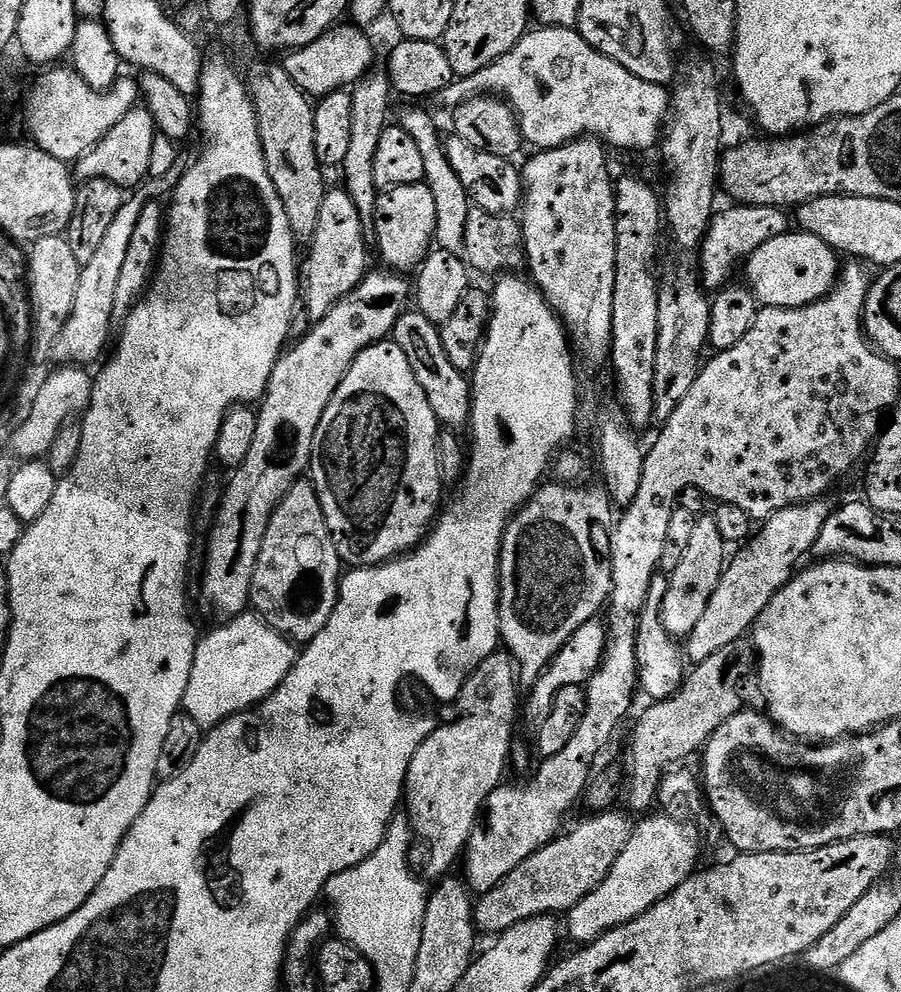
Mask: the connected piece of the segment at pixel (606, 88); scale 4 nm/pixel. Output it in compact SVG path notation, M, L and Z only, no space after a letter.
M533 27L524 33L510 54L502 54L502 58L486 66L486 70L453 79L452 84L440 92L438 100L448 110L455 110L459 104L473 100L475 96L489 94L499 96L511 104L520 122L523 139L527 143L529 140L536 150L561 148L581 138L595 138L605 145L613 144L616 148L652 148L655 144L657 147L670 115L670 92L665 85L642 82L642 78L630 74L626 66L594 50L594 46L590 46L590 42L586 42L575 27Z

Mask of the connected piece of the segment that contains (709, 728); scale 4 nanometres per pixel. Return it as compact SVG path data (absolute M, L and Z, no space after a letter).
M745 638L730 642L730 646L722 646L718 654L710 654L706 662L695 665L685 675L684 684L669 700L657 700L647 705L649 708L641 714L640 721L637 722L636 729L632 732L632 765L628 768L628 776L626 772L626 800L628 796L628 804L634 811L640 812L639 814L647 813L651 809L648 807L654 802L657 803L660 795L660 781L671 769L668 767L678 763L679 760L686 759L687 756L694 755L695 752L697 755L707 744L709 738L716 733L718 726L722 726L722 722L734 718L734 714L742 711L740 683L743 682L744 675L751 668L753 671L757 660L756 649L751 639Z

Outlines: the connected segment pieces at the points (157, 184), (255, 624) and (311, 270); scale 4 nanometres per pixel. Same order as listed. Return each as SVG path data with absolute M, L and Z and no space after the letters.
M168 176L168 180L149 178L125 199L122 210L118 210L113 224L106 229L94 258L90 258L90 262L83 264L80 269L78 294L74 294L74 308L70 310L70 318L66 318L66 326L62 326L62 334L58 334L52 347L51 359L57 360L55 362L57 365L89 366L88 364L94 363L100 355L101 357L105 355L104 347L108 344L108 334L114 323L114 294L118 290L122 266L130 250L130 241L134 239L138 218L147 204L163 201L163 196L164 199L171 197L175 191L172 186L172 176Z
M241 614L231 617L227 622L224 622L228 624L206 633L205 636L203 633L199 637L194 662L190 670L190 682L186 686L182 708L190 718L194 718L194 722L200 724L201 729L211 730L226 718L249 711L253 706L261 703L287 678L292 665L298 659L297 649L291 640L272 629L260 616L248 615Z
M343 187L328 190L318 213L317 230L314 231L308 252L308 289L303 289L302 300L314 322L321 320L346 294L350 294L364 281L370 271L368 244L364 241L366 221L358 214L358 206Z

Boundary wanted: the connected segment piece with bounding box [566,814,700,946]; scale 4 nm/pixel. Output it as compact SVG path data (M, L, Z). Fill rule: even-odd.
M668 814L652 815L645 815L641 819L645 820L633 827L632 836L618 854L608 877L567 913L568 936L577 940L577 945L590 944L611 928L619 928L638 918L697 871L700 844L695 834L680 821L683 819Z

